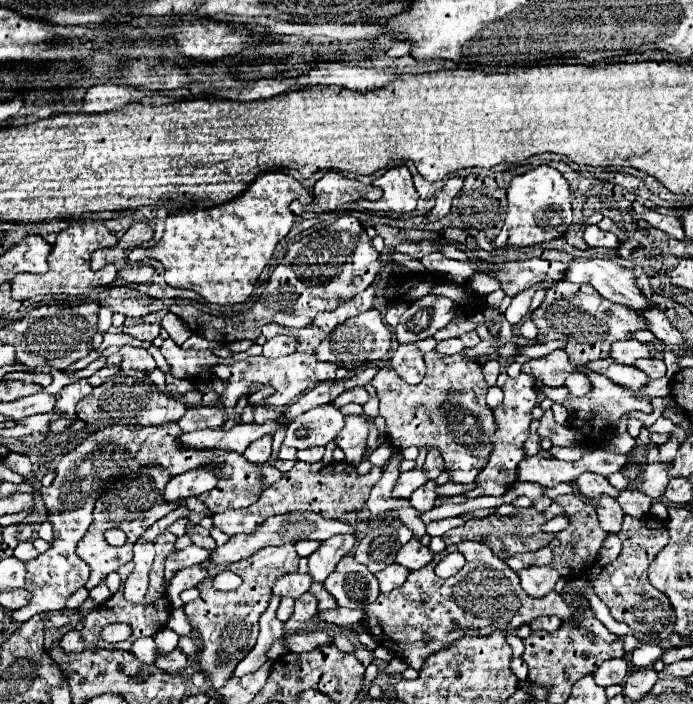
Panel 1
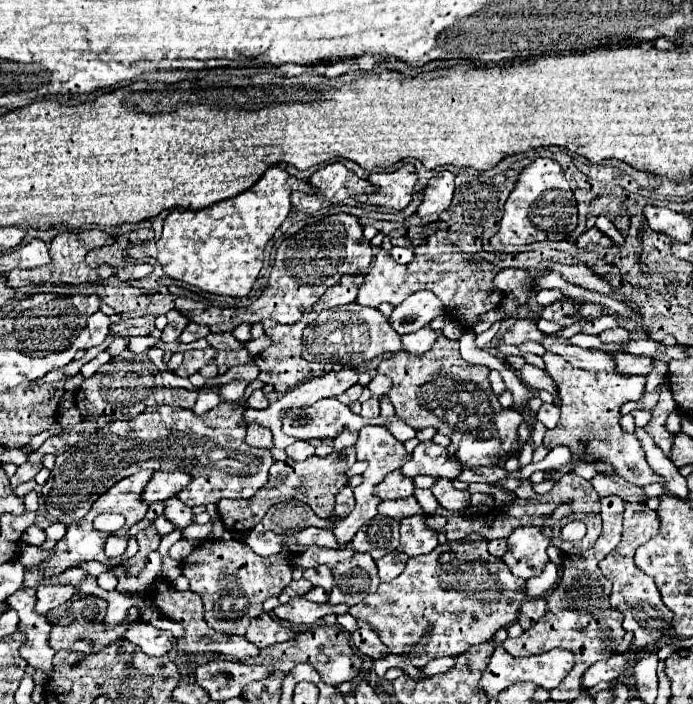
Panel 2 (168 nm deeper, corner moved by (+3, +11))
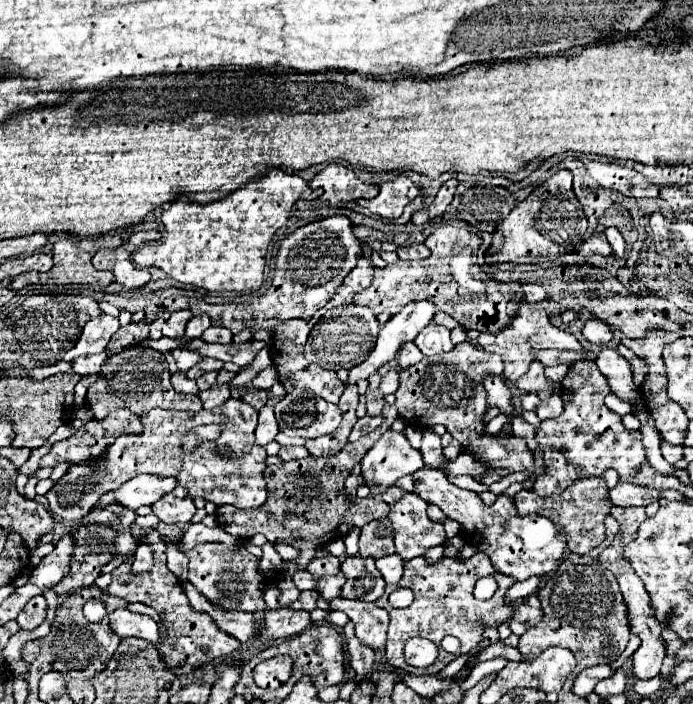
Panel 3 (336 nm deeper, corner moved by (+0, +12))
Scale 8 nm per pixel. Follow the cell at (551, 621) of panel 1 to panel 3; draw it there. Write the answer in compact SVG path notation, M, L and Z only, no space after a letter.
M533 594L533 596L525 598L521 604L517 604L517 608L515 608L515 612L513 612L513 620L509 620L509 626L511 626L513 634L521 636L521 634L525 634L531 626L539 624L539 622L541 622L541 616L543 616L541 602L539 602L539 598Z

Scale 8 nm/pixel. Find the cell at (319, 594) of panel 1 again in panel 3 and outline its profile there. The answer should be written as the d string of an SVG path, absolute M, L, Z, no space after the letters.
M323 556L321 560L311 560L311 564L307 566L307 572L311 572L313 576L335 576L339 574L339 558L335 556Z

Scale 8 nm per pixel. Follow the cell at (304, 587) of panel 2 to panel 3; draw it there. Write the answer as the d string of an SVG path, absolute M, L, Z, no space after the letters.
M303 590L299 594L299 598L291 604L293 610L315 610L315 602L317 602L317 592L315 590Z

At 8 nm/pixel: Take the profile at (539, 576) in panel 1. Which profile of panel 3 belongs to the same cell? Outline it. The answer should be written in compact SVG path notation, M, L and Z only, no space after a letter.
M421 468L413 474L415 480L415 494L421 496L425 502L437 504L447 518L453 518L465 528L463 538L465 542L479 544L479 550L485 552L491 562L495 564L497 572L509 574L515 580L527 580L529 576L545 576L559 568L559 562L565 554L565 532L551 520L529 514L529 516L517 516L513 498L499 496L495 504L489 508L483 504L479 494L461 490L455 484L447 480L447 476L435 468Z

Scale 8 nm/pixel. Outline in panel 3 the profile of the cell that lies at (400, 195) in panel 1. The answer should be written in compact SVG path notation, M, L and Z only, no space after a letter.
M399 174L395 180L381 182L379 184L379 196L373 200L359 200L361 206L369 208L373 214L385 216L385 218L399 218L403 214L403 208L419 196L419 188L407 178L405 174Z

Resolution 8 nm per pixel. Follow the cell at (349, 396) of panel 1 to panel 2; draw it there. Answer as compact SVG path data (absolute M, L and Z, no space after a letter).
M352 385L348 391L344 391L344 393L338 397L338 401L344 403L344 405L350 405L350 403L354 403L354 401L360 397L362 389L364 389L362 385Z

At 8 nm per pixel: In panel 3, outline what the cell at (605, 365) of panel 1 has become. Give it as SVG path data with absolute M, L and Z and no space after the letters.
M527 304L519 310L519 314L515 316L513 324L507 328L507 330L501 330L497 334L481 334L477 344L487 350L487 352L495 352L503 358L503 364L505 364L505 370L503 370L503 378L515 382L519 376L523 376L529 368L529 364L533 362L533 356L535 356L535 350L539 348L557 348L557 350L575 350L575 352L581 352L585 354L587 350L581 346L581 342L569 334L569 332L563 332L559 328L555 328L551 322L549 322L549 316L547 312L537 306L537 304Z

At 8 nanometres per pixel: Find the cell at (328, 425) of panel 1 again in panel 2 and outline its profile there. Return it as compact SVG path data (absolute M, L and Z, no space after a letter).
M320 399L316 401L314 405L306 405L306 407L300 407L300 409L290 409L286 415L284 415L284 421L282 421L282 431L290 437L296 437L296 439L302 439L302 441L308 441L308 439L334 439L338 437L342 431L360 431L362 427L362 417L360 415L354 415L350 411L348 405L340 403L338 399Z

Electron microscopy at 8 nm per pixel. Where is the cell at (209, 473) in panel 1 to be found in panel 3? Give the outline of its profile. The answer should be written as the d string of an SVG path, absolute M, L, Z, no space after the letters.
M141 474L125 482L121 488L107 492L101 496L101 502L97 506L119 502L131 510L137 510L143 504L155 504L159 498L169 494L177 486L177 478L161 478L155 474Z

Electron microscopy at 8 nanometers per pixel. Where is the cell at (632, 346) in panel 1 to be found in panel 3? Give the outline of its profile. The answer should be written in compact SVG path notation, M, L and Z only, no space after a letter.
M587 320L583 326L583 336L593 344L607 344L613 338L613 332L601 320Z

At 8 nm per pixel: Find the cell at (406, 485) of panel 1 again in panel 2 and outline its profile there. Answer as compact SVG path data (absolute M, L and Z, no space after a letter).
M422 441L414 451L412 459L404 463L402 473L410 479L418 475L430 475L430 477L446 477L456 479L464 471L464 465L460 465L454 457L448 455L448 451L434 441Z

